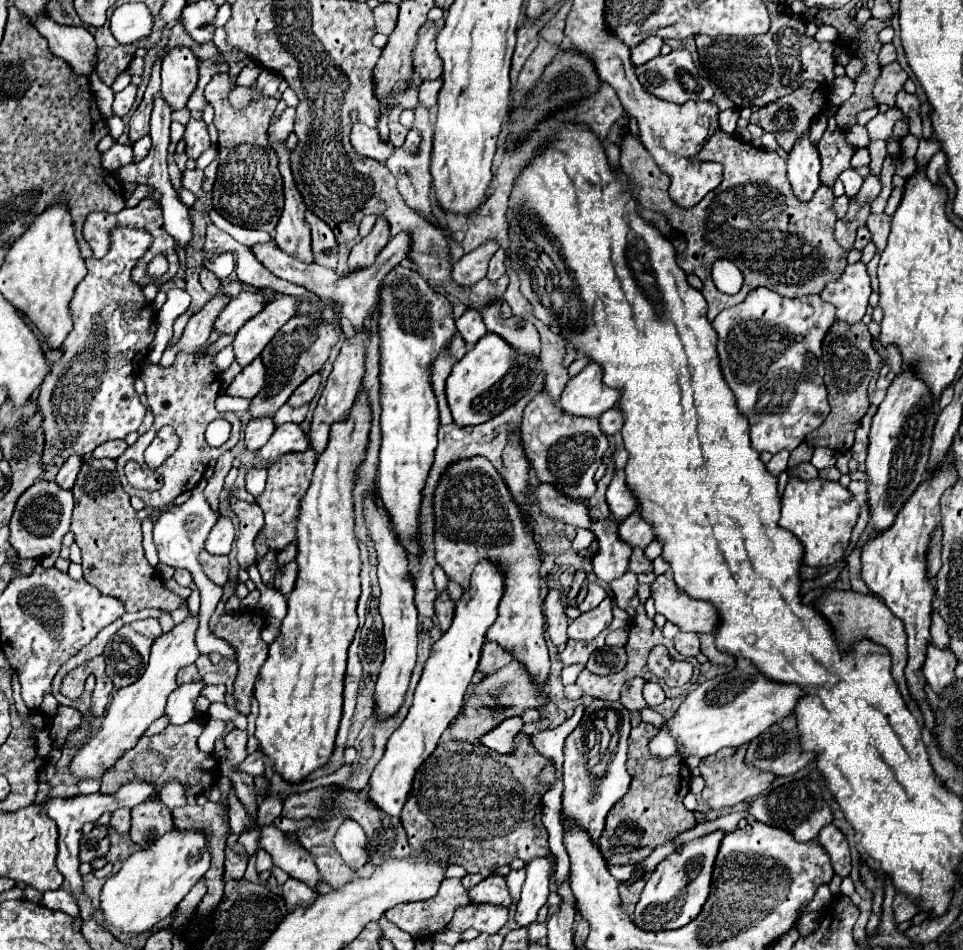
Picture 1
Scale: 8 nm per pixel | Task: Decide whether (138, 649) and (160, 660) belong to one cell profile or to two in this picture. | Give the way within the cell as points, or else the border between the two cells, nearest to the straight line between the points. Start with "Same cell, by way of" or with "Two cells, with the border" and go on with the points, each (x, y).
Two cells, with the border (117, 690), (126, 688), (141, 678), (145, 673), (146, 665), (150, 658), (151, 646), (163, 633)

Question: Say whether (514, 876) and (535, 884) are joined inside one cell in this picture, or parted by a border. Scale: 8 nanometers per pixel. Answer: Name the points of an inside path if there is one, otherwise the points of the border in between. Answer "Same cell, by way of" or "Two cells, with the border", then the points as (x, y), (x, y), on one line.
Two cells, with the border (517, 905), (517, 902), (520, 900), (521, 897), (521, 890), (523, 884), (526, 880), (526, 872), (524, 869)

